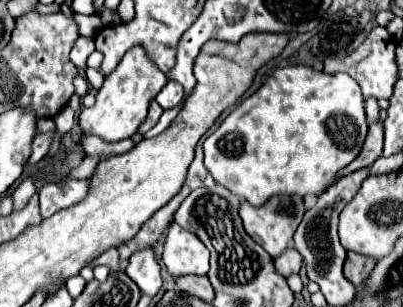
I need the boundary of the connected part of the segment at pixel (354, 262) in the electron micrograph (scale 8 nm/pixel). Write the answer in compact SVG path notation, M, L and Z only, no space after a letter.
M349 251L349 253L347 253L347 259L345 259L345 277L347 277L355 287L361 287L363 281L371 275L375 263L377 263L377 261L371 259L371 257L365 257L365 255L359 255L359 253Z

